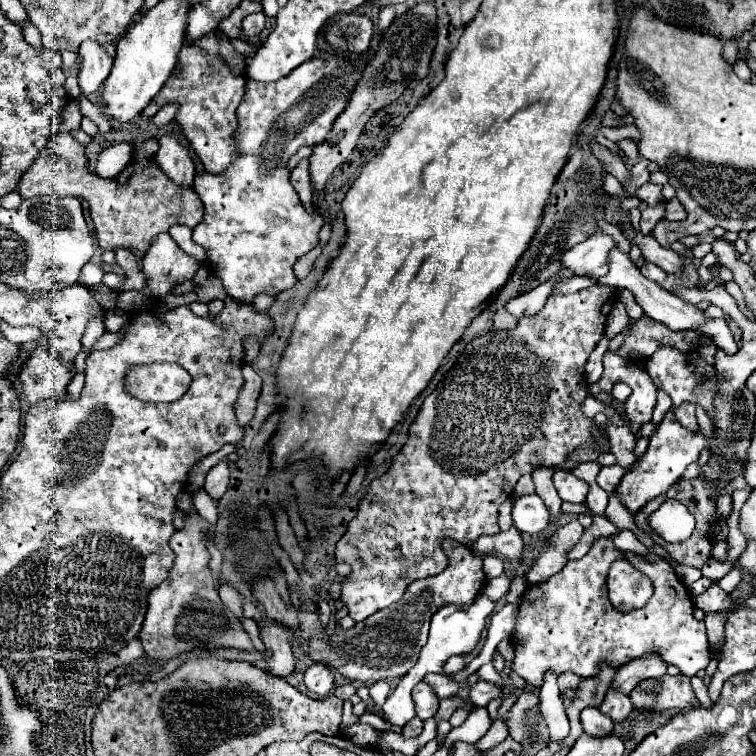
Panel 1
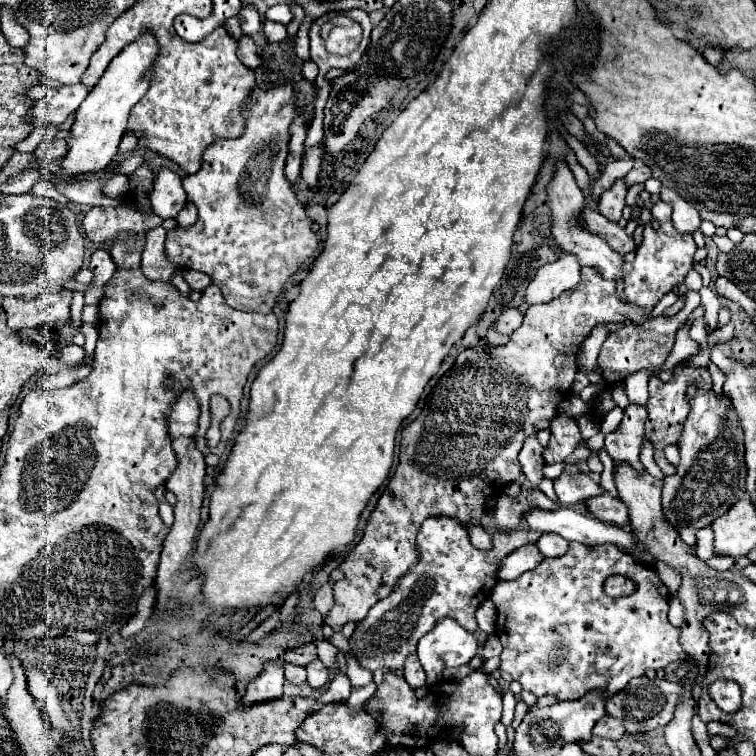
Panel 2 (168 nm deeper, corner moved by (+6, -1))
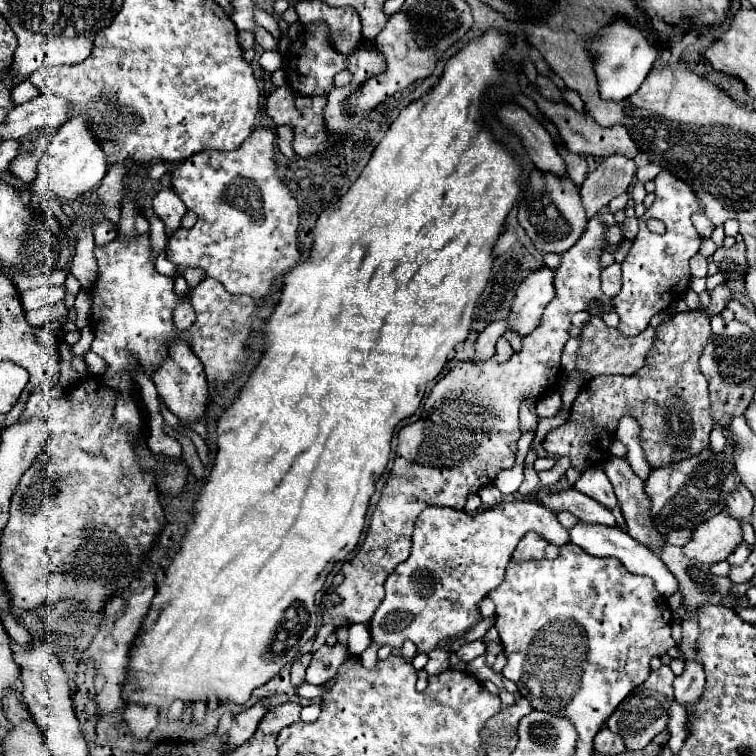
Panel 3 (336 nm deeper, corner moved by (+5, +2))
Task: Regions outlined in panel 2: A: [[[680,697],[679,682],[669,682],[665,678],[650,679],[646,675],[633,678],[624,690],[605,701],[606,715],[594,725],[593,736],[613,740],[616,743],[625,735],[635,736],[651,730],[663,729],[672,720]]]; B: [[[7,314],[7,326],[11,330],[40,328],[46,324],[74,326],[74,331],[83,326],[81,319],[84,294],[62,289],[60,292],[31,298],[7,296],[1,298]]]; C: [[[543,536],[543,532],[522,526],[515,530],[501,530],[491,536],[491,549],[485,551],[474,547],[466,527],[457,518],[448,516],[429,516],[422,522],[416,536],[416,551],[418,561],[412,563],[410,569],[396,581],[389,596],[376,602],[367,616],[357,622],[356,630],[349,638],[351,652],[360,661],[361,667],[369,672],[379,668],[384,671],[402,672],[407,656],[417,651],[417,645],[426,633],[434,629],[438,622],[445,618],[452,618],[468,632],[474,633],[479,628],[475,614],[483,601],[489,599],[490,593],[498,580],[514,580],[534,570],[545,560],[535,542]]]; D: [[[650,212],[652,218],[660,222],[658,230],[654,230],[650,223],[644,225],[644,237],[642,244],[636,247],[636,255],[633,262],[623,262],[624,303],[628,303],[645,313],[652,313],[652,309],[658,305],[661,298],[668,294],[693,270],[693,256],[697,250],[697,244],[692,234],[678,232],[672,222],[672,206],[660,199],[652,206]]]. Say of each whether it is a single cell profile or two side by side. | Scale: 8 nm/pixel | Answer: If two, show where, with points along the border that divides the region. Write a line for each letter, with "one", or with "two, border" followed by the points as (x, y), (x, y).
A: two, border (606, 713), (620, 722), (625, 734)
B: two, border (73, 292), (69, 306), (69, 324)
C: two, border (534, 543), (530, 542), (520, 545), (500, 563), (496, 573), (499, 579)
D: one

